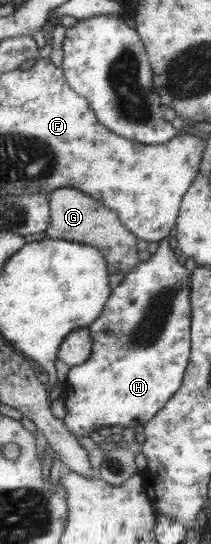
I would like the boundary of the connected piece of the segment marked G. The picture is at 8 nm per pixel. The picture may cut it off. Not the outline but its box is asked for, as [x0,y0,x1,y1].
[46,187,140,276]

